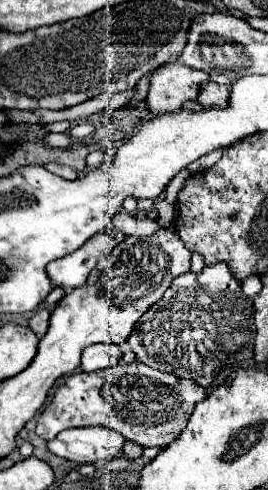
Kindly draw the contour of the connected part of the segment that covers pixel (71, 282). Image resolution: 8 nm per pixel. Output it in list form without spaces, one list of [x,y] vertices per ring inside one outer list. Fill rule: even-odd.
[[[106,231],[92,235],[80,249],[50,263],[48,275],[52,279],[52,285],[60,285],[66,291],[84,285],[88,273],[94,269],[98,259],[102,255],[108,255],[114,245],[116,239]]]

